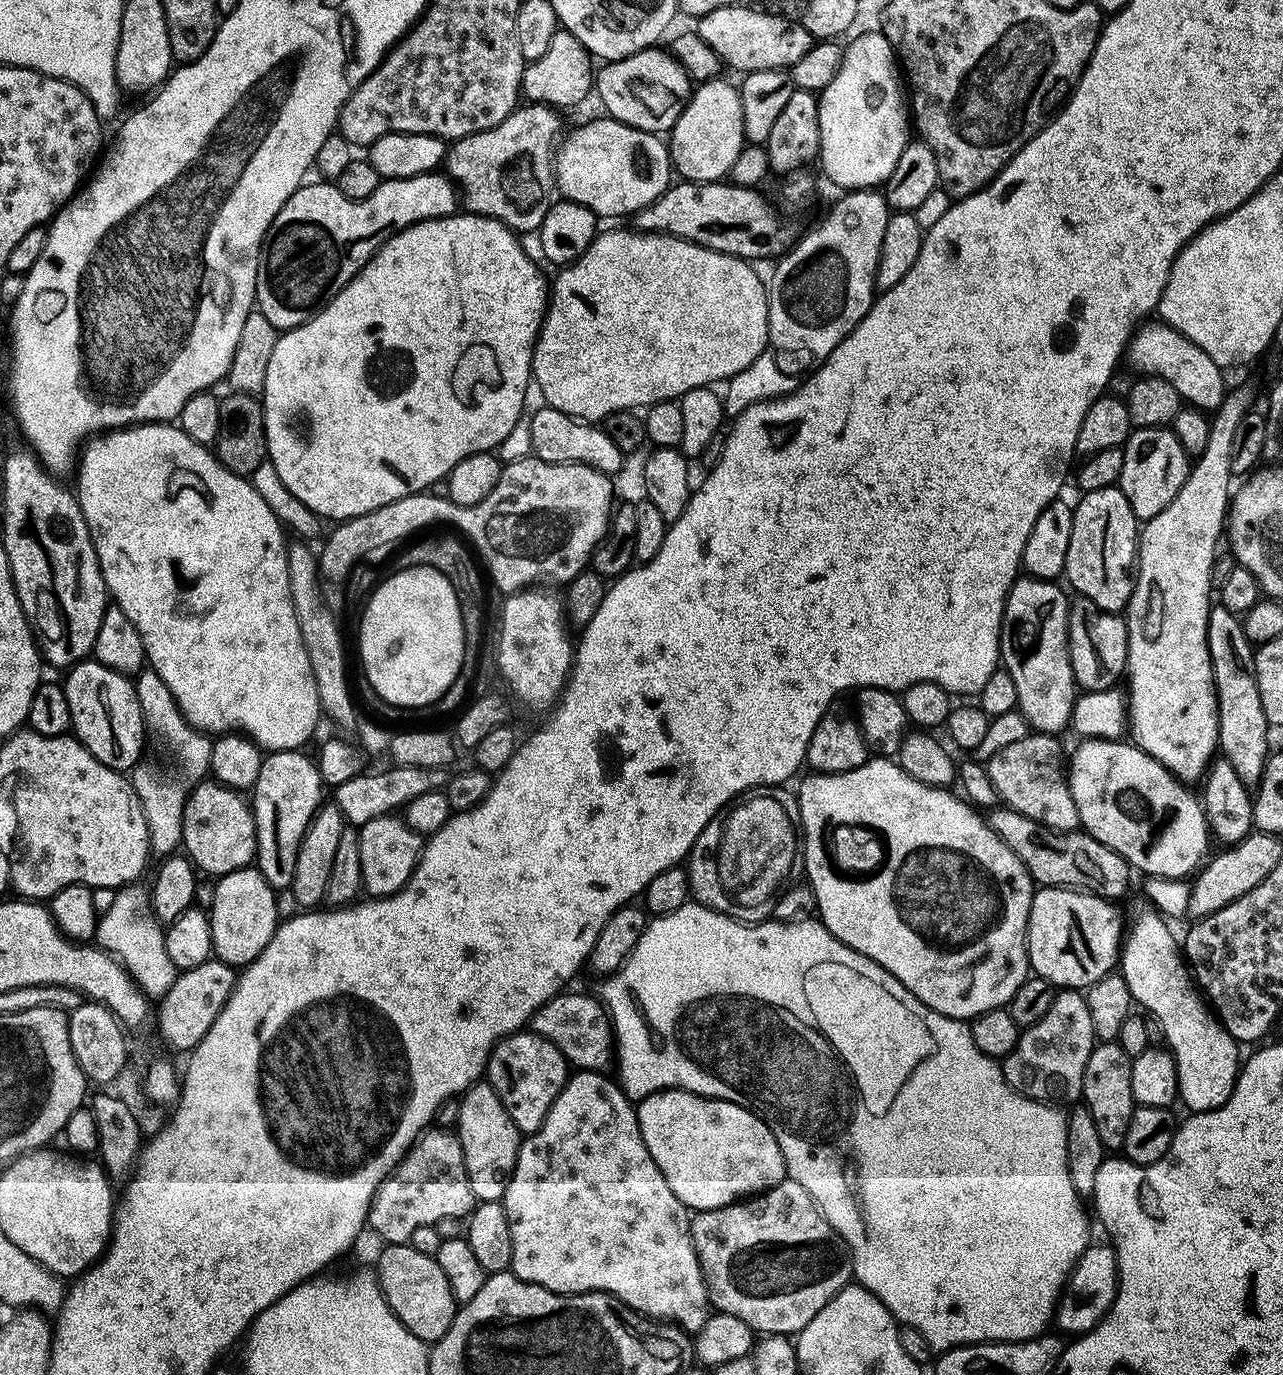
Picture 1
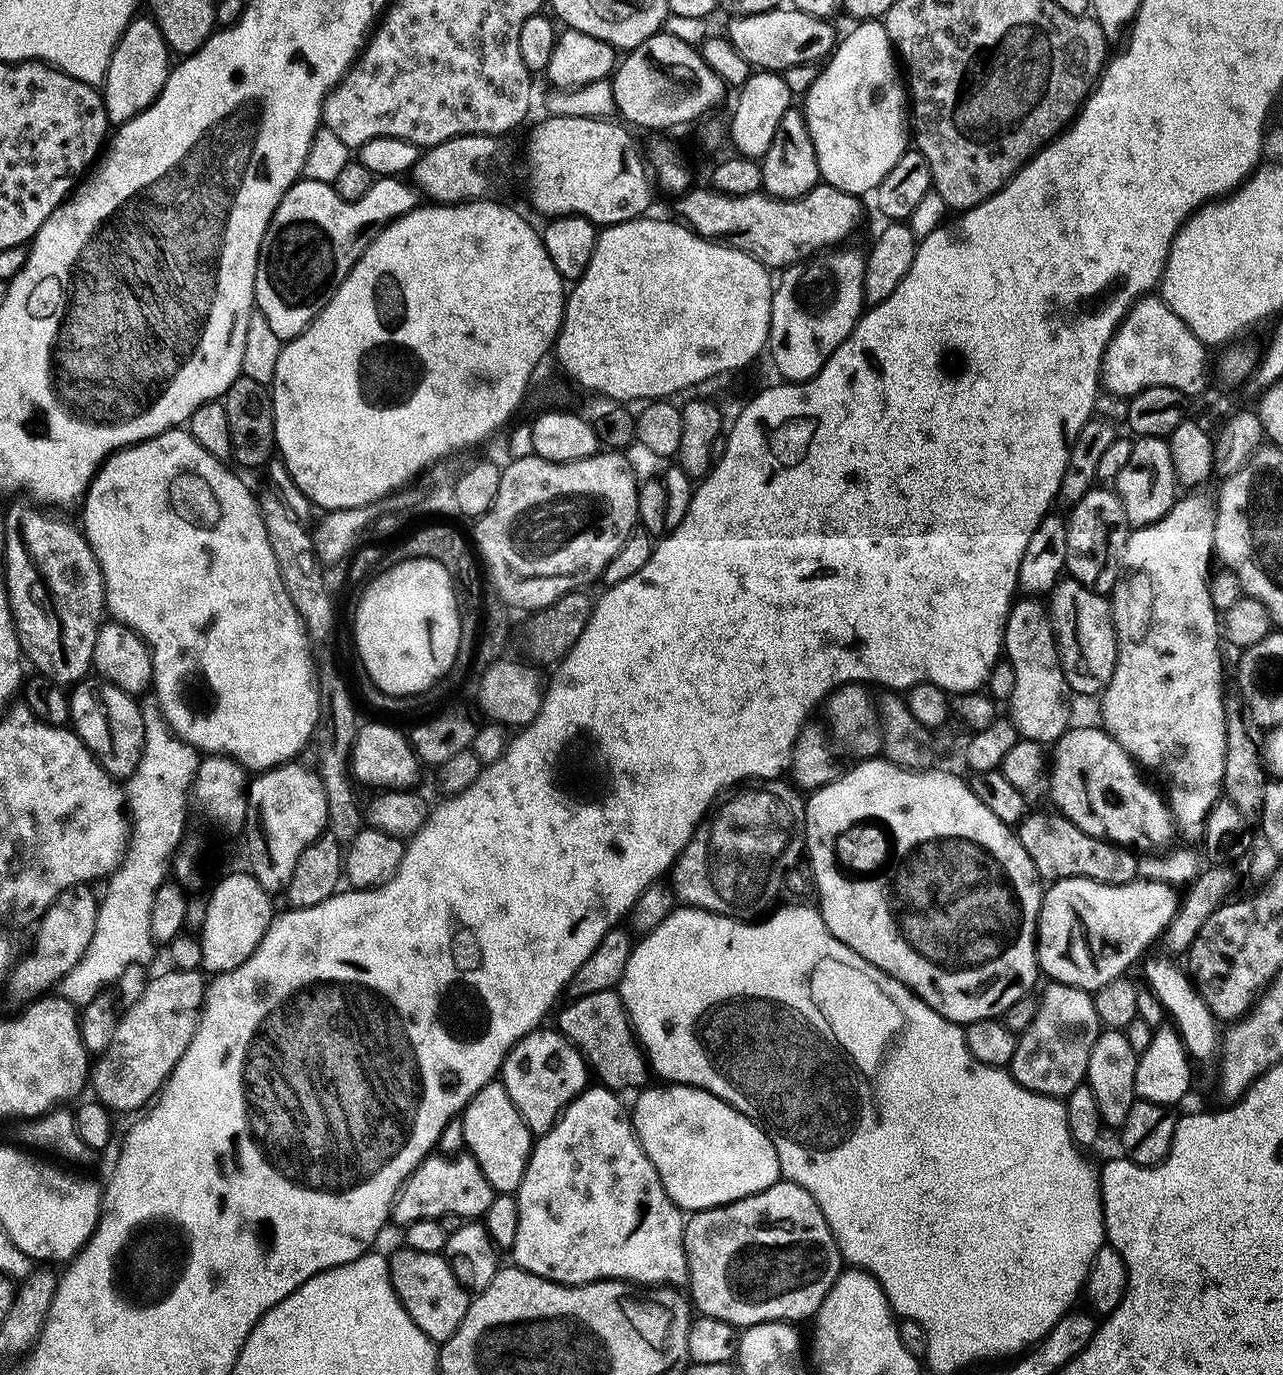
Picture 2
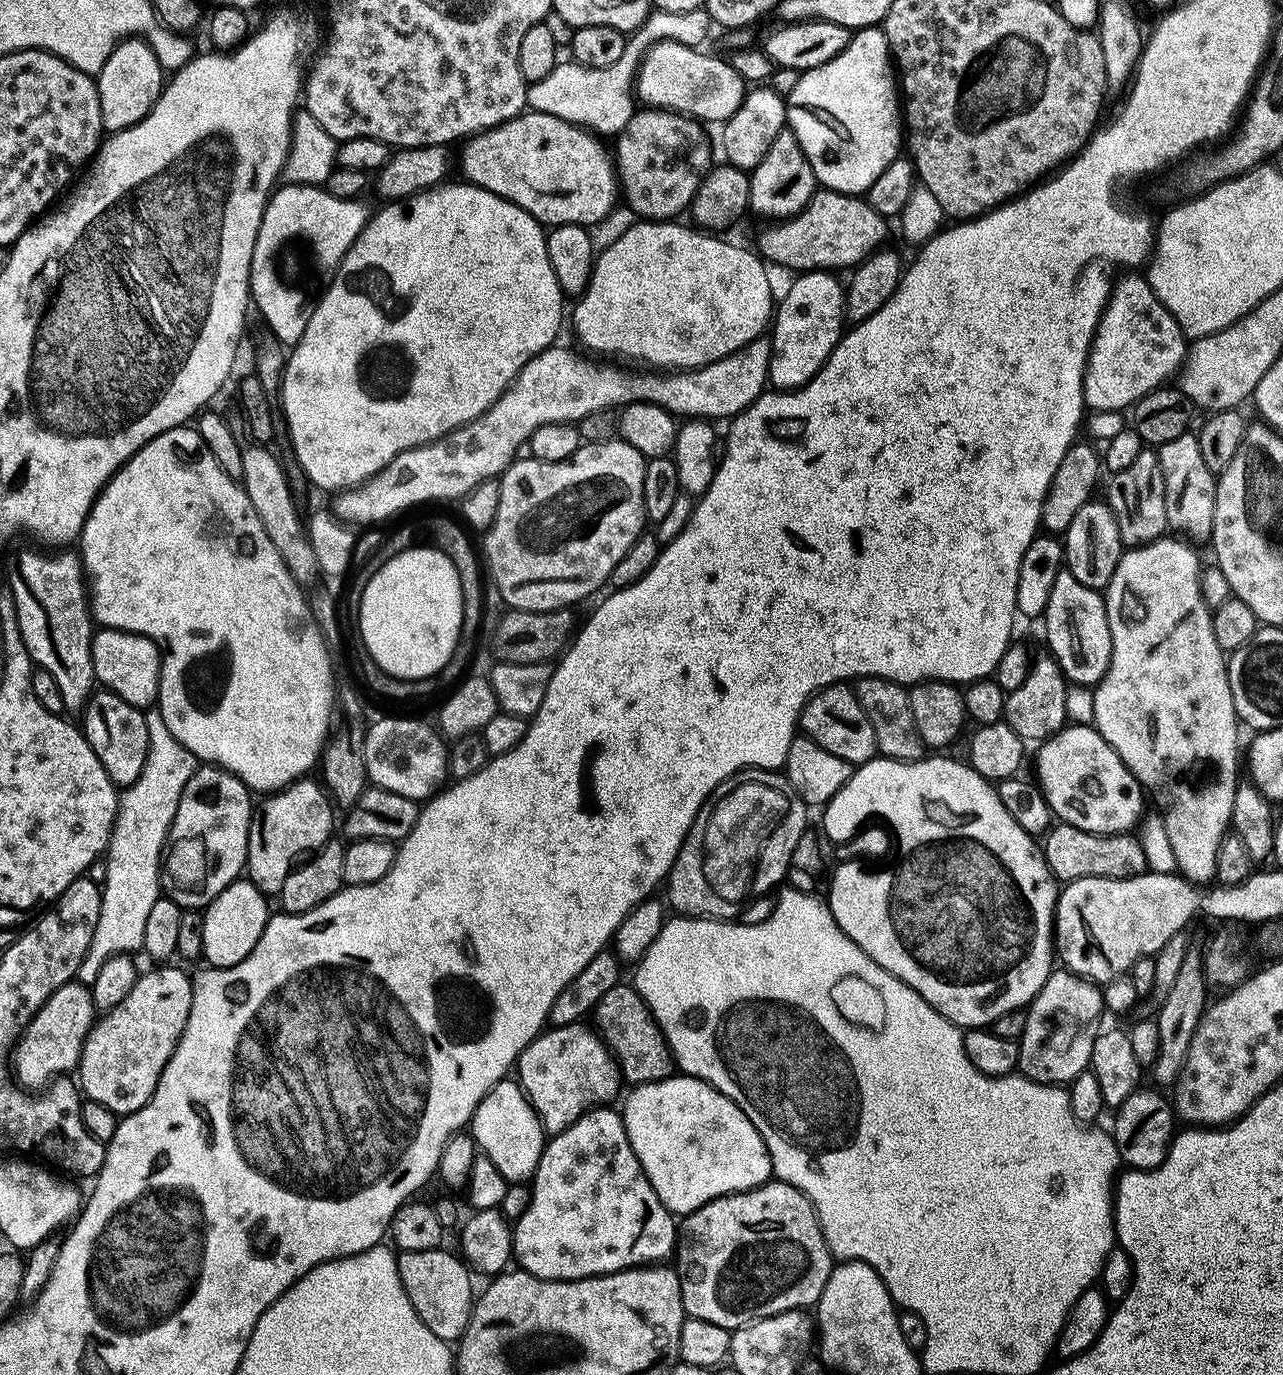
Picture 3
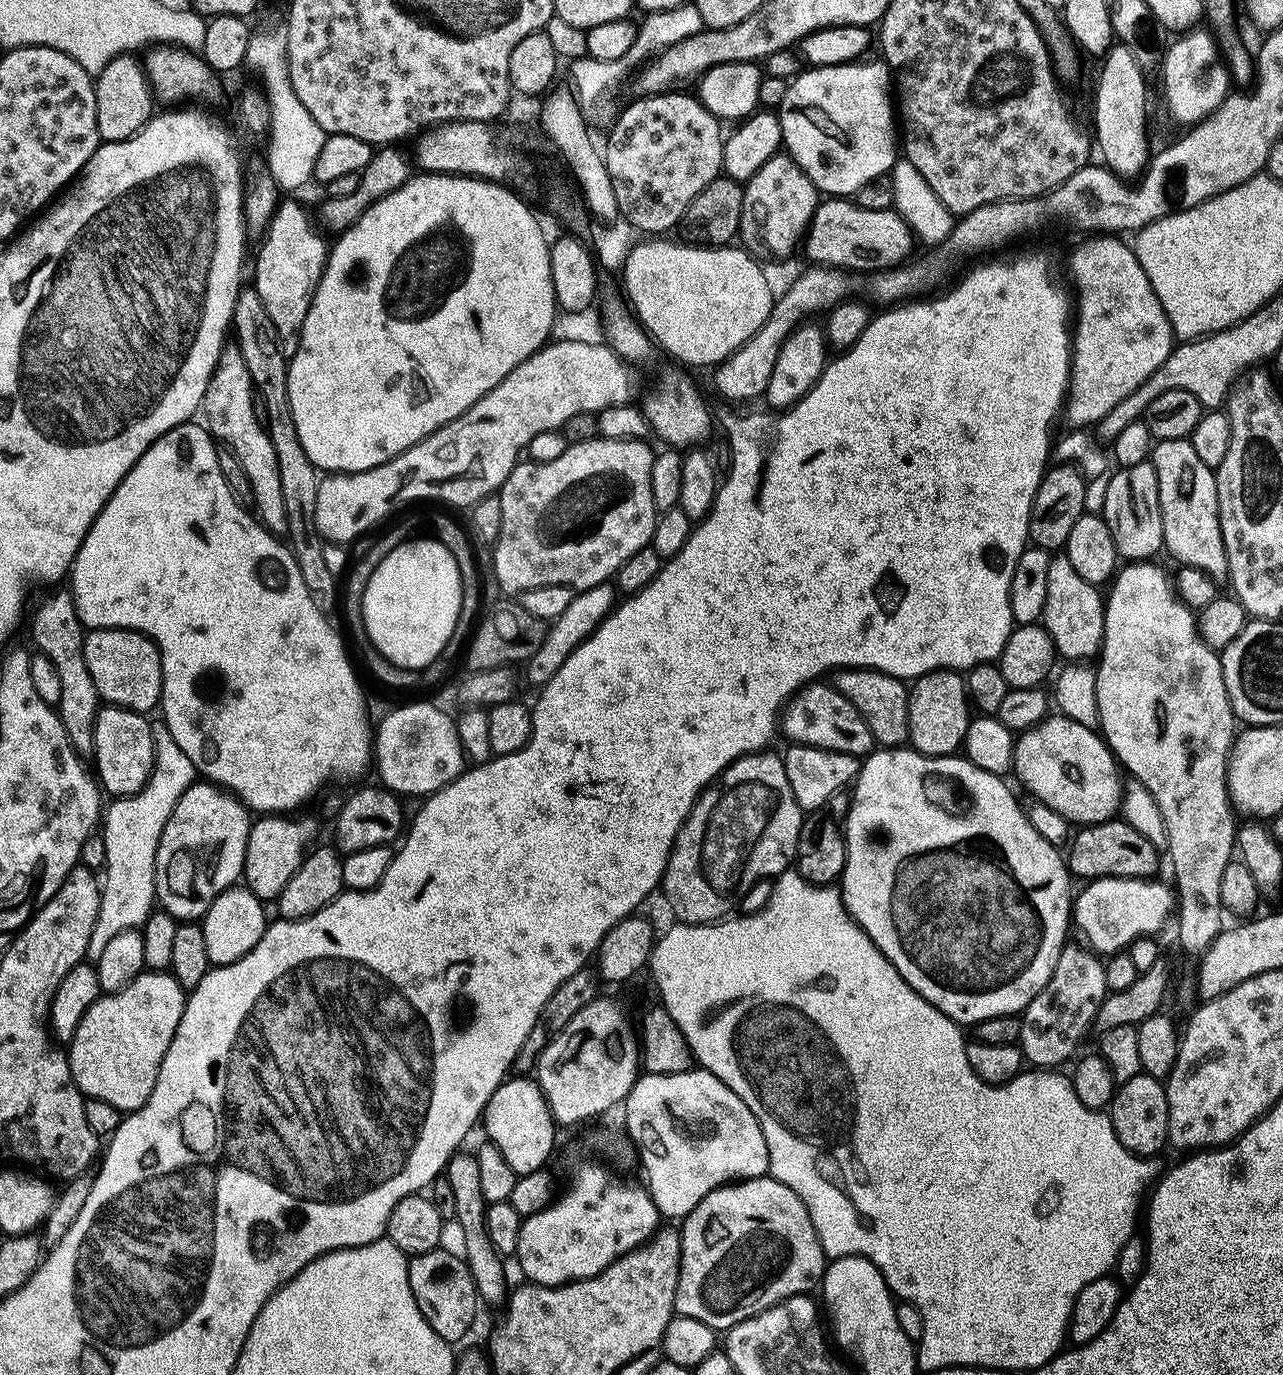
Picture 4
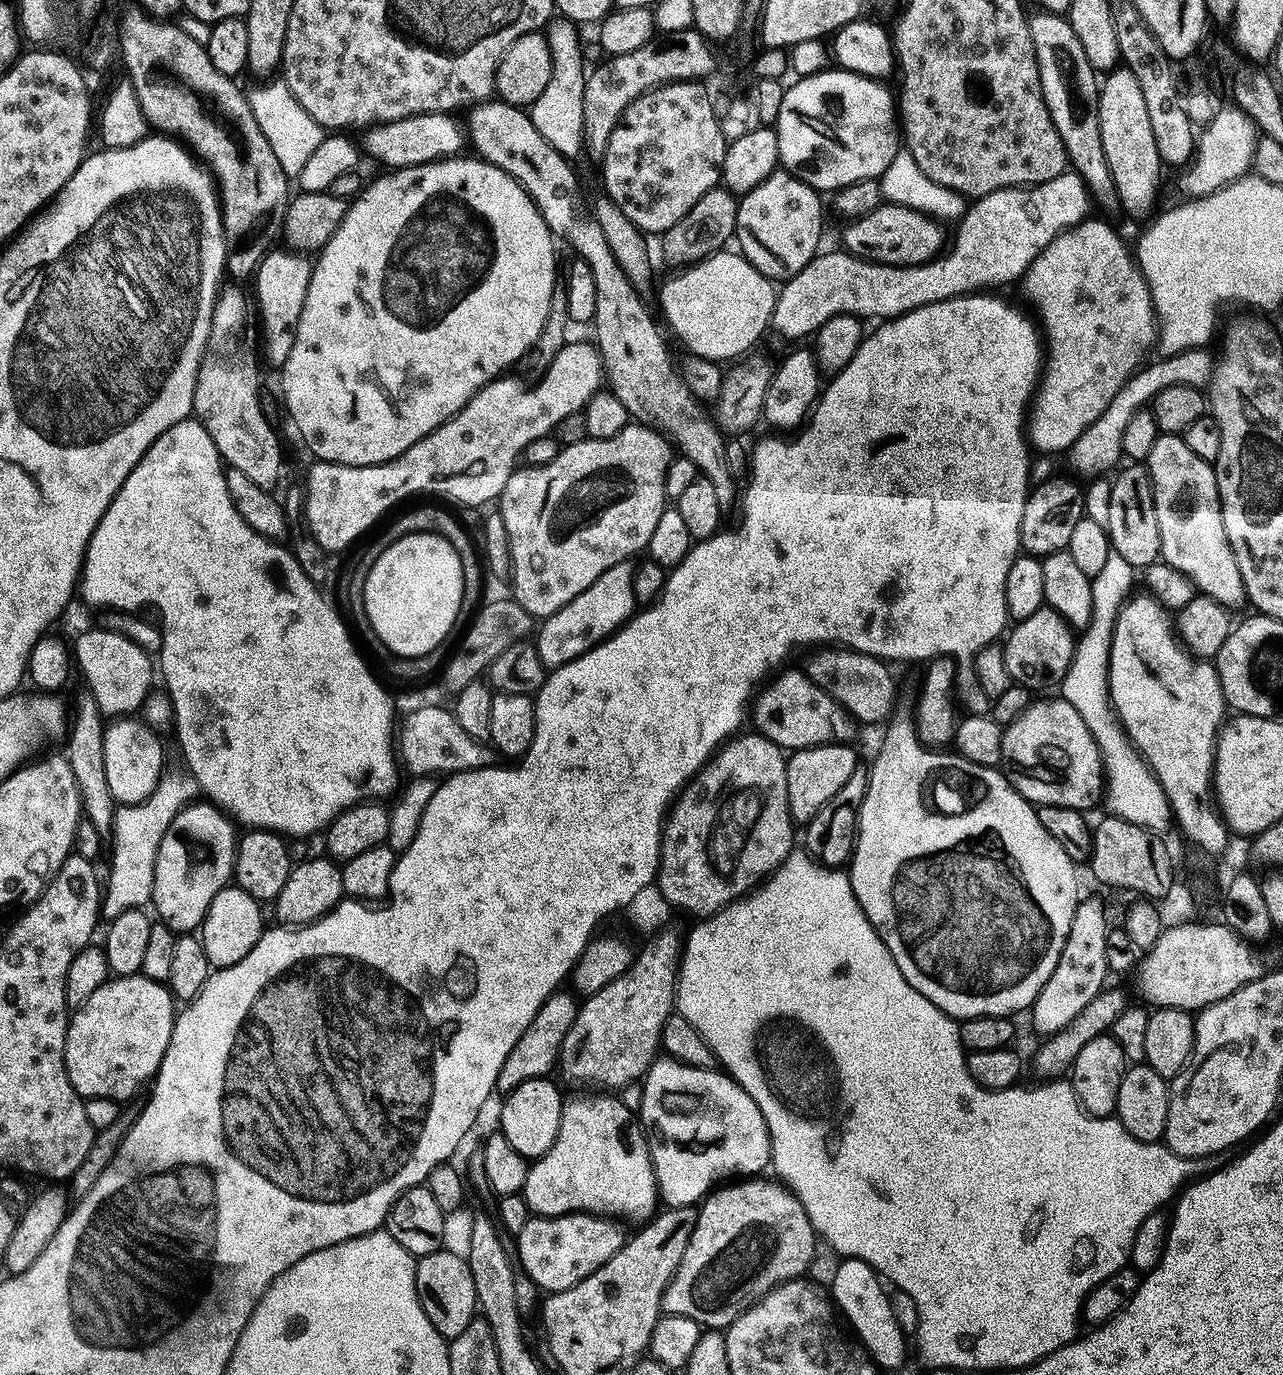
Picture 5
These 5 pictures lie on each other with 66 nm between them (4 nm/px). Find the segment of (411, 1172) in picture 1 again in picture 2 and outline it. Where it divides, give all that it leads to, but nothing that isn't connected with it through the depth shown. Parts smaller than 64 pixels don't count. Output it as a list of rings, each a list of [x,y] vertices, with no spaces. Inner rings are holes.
[[[433,1154],[423,1160],[396,1195],[390,1220],[393,1225],[407,1226],[418,1220],[440,1221],[446,1214],[453,1212],[464,1217],[465,1221],[472,1222],[487,1217],[497,1195],[490,1182],[486,1182],[486,1174],[482,1174],[471,1154],[460,1154],[453,1160],[447,1155]]]

